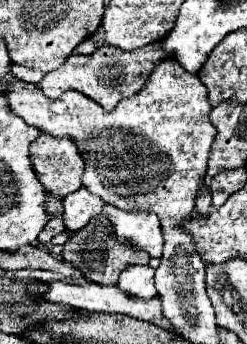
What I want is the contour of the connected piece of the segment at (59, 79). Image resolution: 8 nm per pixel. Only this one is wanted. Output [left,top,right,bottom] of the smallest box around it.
[38,43,170,111]

